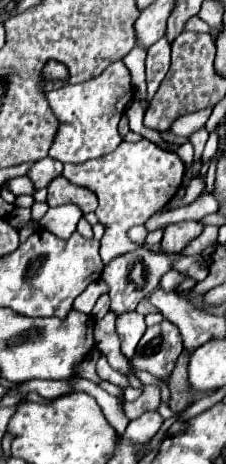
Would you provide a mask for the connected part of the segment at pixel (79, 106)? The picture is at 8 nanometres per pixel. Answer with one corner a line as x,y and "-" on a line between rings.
123,60
113,62
101,76
81,84
65,84
45,94
53,114
59,120
57,138
49,148
49,156
63,162
85,162
91,156
103,156
113,152
121,144
117,124
125,112
125,106
133,98
131,72

